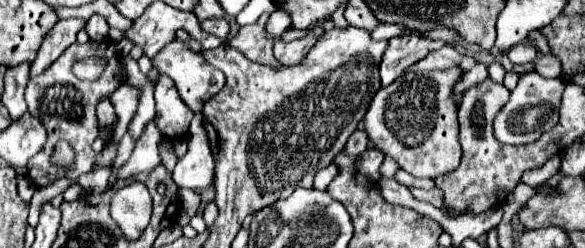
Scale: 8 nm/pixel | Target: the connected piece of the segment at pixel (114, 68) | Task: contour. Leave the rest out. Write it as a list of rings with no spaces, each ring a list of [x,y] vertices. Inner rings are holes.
[[[73,43],[53,65],[49,65],[45,69],[45,73],[41,73],[39,77],[31,77],[29,79],[29,85],[25,89],[25,101],[29,105],[29,113],[33,117],[39,117],[41,123],[45,125],[47,129],[47,143],[43,147],[43,151],[39,151],[35,157],[31,157],[31,161],[27,163],[27,169],[29,169],[29,177],[33,181],[33,185],[37,187],[45,187],[49,183],[53,183],[55,179],[61,179],[61,177],[67,177],[67,179],[77,179],[79,175],[83,173],[89,173],[95,165],[95,159],[97,159],[97,153],[93,153],[91,149],[91,143],[97,139],[97,117],[95,117],[95,107],[97,103],[103,99],[103,97],[109,97],[119,85],[125,83],[125,73],[123,73],[123,67],[121,67],[121,59],[119,55],[107,55],[109,53],[109,47],[105,43],[85,43],[85,45],[79,45],[79,43]],[[85,57],[107,57],[107,69],[103,73],[103,77],[95,83],[87,83],[87,81],[79,81],[73,71],[71,71],[71,65],[79,59],[85,59]],[[57,141],[67,141],[73,151],[75,151],[75,163],[71,167],[57,167],[57,165],[51,165],[51,155],[53,155],[53,149],[57,145]]]

